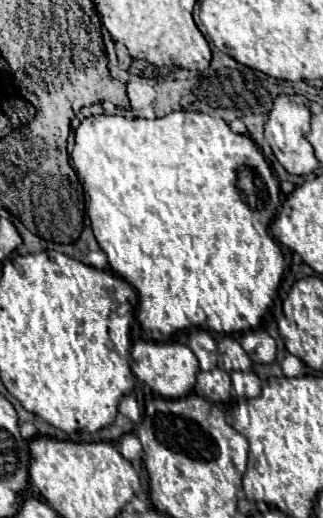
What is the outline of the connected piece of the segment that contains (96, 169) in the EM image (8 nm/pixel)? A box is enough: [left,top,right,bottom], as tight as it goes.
[71,110,285,342]

